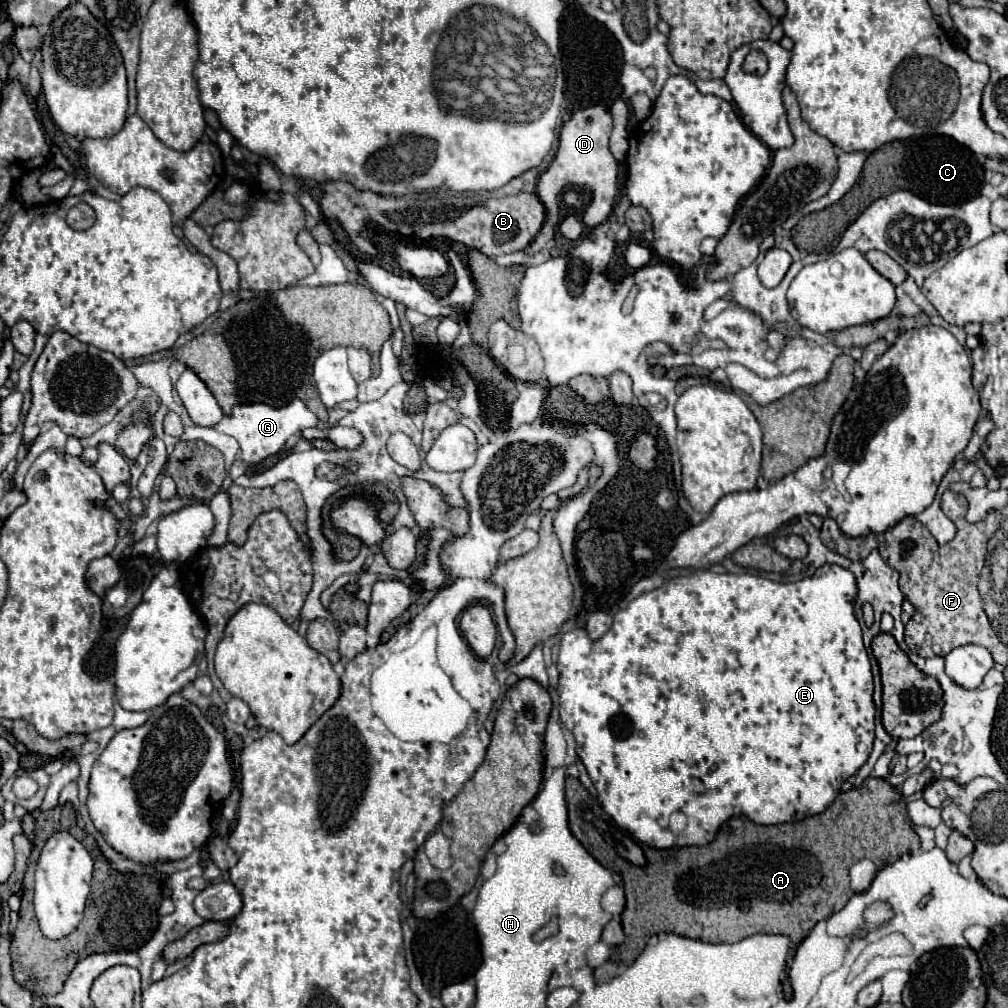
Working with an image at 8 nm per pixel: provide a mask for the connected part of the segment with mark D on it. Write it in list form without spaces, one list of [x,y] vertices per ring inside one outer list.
[[[601,105],[579,109],[571,115],[569,121],[563,123],[555,159],[549,165],[549,169],[539,175],[539,181],[537,181],[537,195],[543,201],[543,205],[547,207],[547,219],[545,219],[543,229],[539,231],[539,235],[527,245],[527,249],[525,249],[527,255],[535,255],[555,237],[557,225],[565,211],[561,197],[567,189],[571,189],[569,185],[575,185],[575,189],[583,189],[583,191],[591,193],[591,201],[585,205],[585,209],[581,213],[581,221],[587,227],[597,227],[607,221],[607,217],[613,209],[615,195],[617,195],[617,171],[619,171],[619,163],[611,155],[609,145],[607,145],[611,129],[613,129],[611,113]]]

